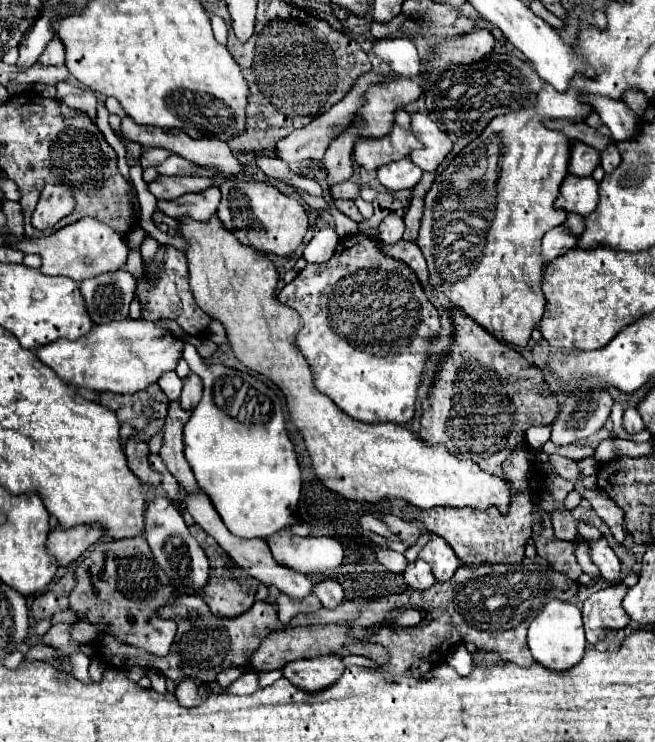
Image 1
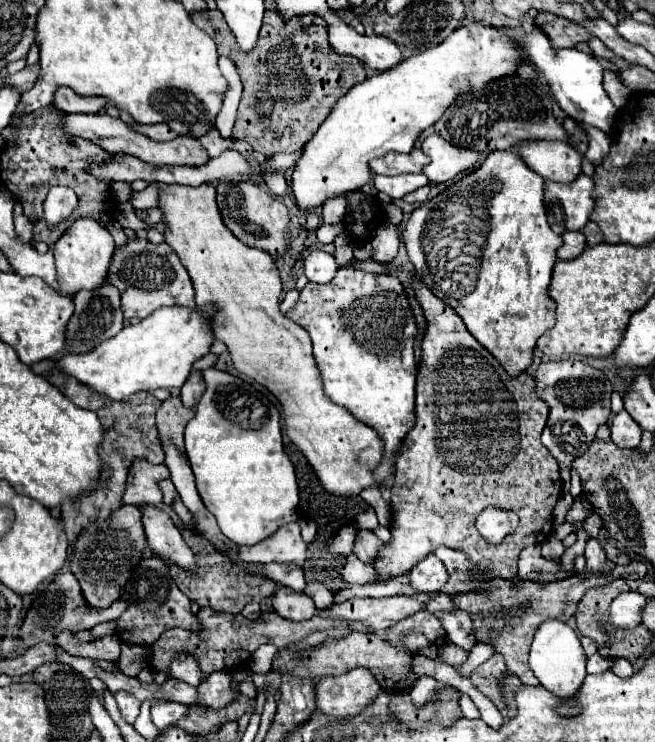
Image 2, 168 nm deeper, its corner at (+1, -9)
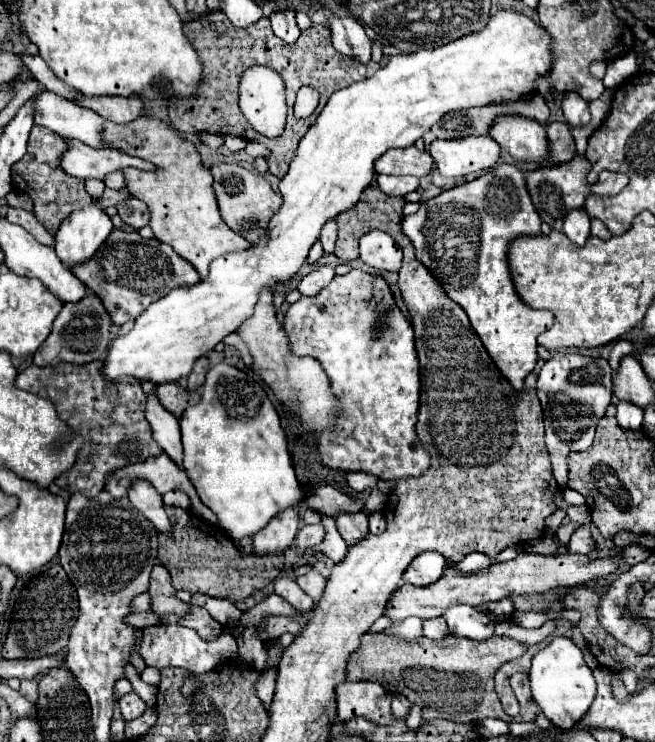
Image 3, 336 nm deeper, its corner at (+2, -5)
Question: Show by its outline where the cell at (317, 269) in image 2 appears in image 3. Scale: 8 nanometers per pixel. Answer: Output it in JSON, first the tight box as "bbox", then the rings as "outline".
{"bbox":[298,265,334,297],"outline":[[[318,265],[310,275],[306,275],[300,285],[298,285],[298,291],[306,297],[314,297],[318,295],[330,281],[334,279],[334,269],[328,267],[328,265]]]}

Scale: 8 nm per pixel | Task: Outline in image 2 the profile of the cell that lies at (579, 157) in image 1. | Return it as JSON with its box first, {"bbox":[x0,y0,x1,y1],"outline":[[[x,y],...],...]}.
{"bbox":[517,141,583,183],"outline":[[[563,141],[521,143],[517,147],[521,159],[549,181],[573,183],[581,175],[583,155]]]}

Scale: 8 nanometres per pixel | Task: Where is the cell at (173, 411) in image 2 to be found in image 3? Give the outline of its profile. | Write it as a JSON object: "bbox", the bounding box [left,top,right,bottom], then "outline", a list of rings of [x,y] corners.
{"bbox":[156,383,200,417],"outline":[[[178,383],[156,385],[156,393],[158,393],[160,403],[168,411],[172,411],[176,417],[180,417],[188,405],[195,405],[200,401],[200,395],[196,391],[190,392],[180,387]]]}

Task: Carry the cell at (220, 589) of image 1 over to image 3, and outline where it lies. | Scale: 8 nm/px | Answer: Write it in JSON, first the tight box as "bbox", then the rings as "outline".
{"bbox":[158,507,284,603],"outline":[[[166,507],[166,513],[170,517],[172,531],[170,535],[160,533],[158,563],[168,569],[174,589],[182,589],[188,593],[204,593],[210,597],[230,599],[236,603],[250,597],[254,591],[264,589],[280,575],[278,567],[268,567],[268,569],[260,567],[262,565],[260,559],[284,559],[280,553],[244,555],[238,551],[238,547],[232,541],[228,541],[230,539],[228,533],[224,533],[220,527],[202,521],[192,511],[182,507]]]}

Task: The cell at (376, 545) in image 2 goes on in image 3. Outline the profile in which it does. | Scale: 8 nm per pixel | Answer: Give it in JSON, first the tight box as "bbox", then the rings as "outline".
{"bbox":[336,511,368,545],"outline":[[[364,511],[360,513],[338,513],[336,515],[336,527],[342,539],[348,545],[354,545],[360,541],[360,537],[368,535],[368,515]]]}

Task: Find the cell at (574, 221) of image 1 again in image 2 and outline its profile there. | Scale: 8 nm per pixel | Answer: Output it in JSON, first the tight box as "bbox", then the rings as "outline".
{"bbox":[583,221,603,245],"outline":[[[589,221],[589,223],[587,223],[587,227],[583,229],[583,233],[585,233],[587,245],[597,245],[597,243],[601,243],[601,241],[603,241],[601,231],[599,231],[599,227],[597,227],[593,221]]]}

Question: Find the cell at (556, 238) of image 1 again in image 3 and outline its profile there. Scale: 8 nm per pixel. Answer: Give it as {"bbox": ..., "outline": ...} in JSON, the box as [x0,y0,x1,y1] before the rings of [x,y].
{"bbox":[564,209,590,245],"outline":[[[584,209],[570,211],[566,221],[564,221],[564,233],[568,239],[576,245],[584,245],[586,239],[590,237],[590,217]]]}

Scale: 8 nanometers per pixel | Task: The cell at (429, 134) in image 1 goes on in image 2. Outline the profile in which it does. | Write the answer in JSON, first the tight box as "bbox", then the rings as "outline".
{"bbox":[421,133,479,183],"outline":[[[437,133],[429,135],[423,141],[421,149],[425,155],[431,157],[431,163],[423,167],[423,173],[429,177],[431,183],[445,183],[463,171],[475,169],[475,161],[479,157],[475,151],[453,147],[451,143],[441,139]]]}

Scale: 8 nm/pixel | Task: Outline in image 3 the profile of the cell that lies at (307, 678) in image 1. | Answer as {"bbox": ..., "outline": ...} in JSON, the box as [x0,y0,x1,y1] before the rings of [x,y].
{"bbox":[336,681,394,725],"outline":[[[344,681],[336,689],[338,717],[342,721],[364,717],[376,725],[392,725],[394,717],[390,711],[388,691],[374,681]]]}

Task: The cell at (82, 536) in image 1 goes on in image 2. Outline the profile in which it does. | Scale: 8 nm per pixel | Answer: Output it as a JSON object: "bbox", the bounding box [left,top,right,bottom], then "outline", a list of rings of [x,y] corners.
{"bbox":[49,369,165,545],"outline":[[[57,369],[51,371],[49,381],[55,387],[59,387],[77,407],[95,411],[105,429],[105,437],[99,447],[99,455],[105,461],[105,471],[103,471],[99,485],[89,495],[81,497],[79,501],[65,503],[61,509],[61,519],[65,523],[65,535],[69,539],[69,545],[73,545],[83,529],[87,529],[97,519],[109,519],[109,515],[113,515],[117,509],[123,507],[121,497],[125,491],[125,477],[127,477],[127,471],[129,471],[133,459],[143,457],[151,463],[163,463],[165,451],[157,439],[157,425],[155,425],[155,413],[161,407],[161,401],[155,399],[153,393],[133,395],[133,399],[125,399],[125,401],[103,399],[103,395],[89,391],[89,387],[81,387],[75,379],[69,379],[69,375],[61,375]]]}

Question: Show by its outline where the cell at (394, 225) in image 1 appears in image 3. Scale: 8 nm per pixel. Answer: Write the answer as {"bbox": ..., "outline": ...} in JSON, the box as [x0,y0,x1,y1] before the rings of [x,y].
{"bbox":[360,231,402,271],"outline":[[[370,231],[360,239],[360,259],[378,271],[400,271],[402,249],[384,231]]]}

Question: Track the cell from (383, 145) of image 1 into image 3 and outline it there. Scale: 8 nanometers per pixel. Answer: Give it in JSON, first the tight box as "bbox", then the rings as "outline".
{"bbox":[376,145,434,177],"outline":[[[416,145],[408,149],[390,149],[376,161],[376,173],[384,175],[414,175],[424,177],[432,171],[434,159],[428,151],[416,149]]]}

